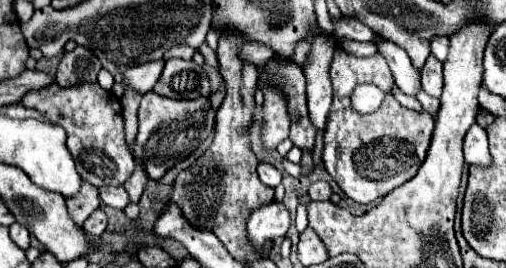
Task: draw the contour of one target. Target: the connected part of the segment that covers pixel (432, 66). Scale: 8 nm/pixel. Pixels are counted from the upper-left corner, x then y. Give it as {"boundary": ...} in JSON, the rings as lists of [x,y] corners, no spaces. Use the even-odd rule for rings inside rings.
{"boundary":[[[430,57],[430,61],[426,61],[420,73],[420,81],[422,81],[422,89],[432,97],[442,95],[442,63],[436,57]]]}

